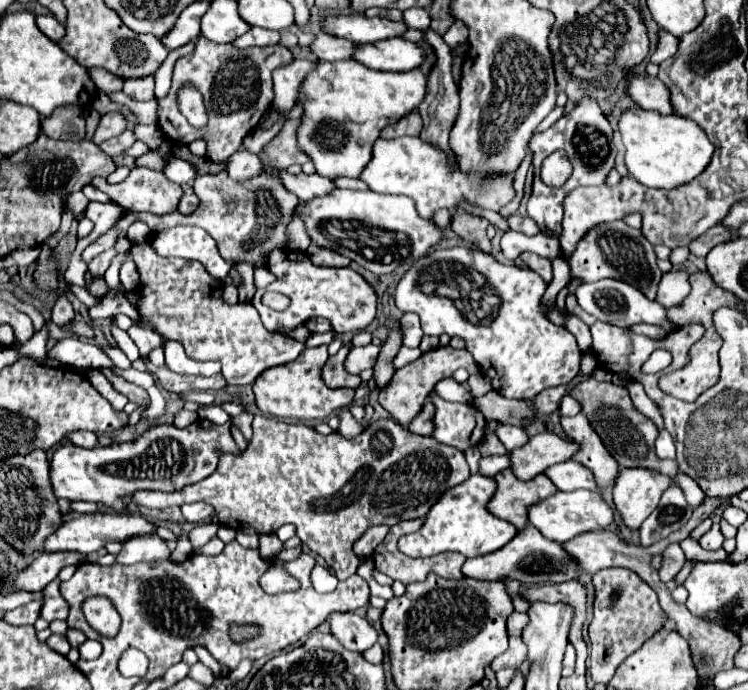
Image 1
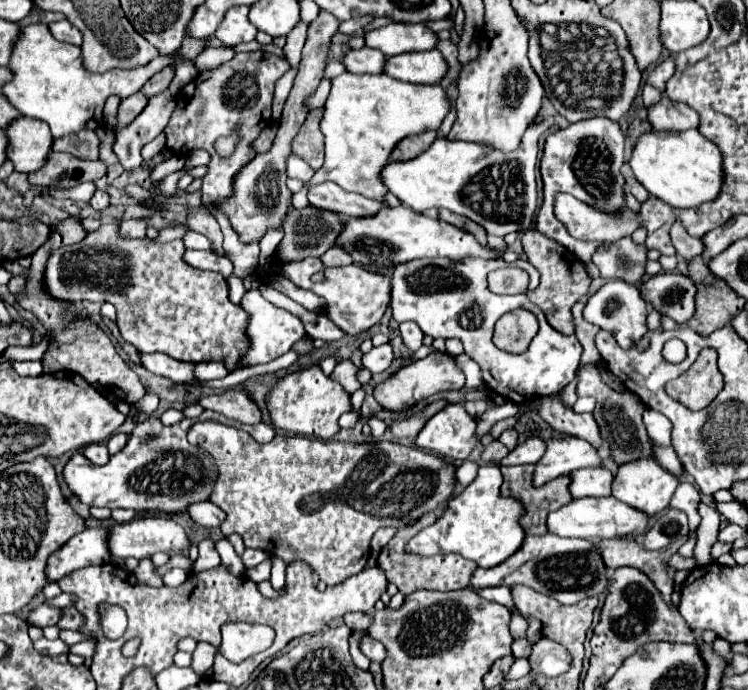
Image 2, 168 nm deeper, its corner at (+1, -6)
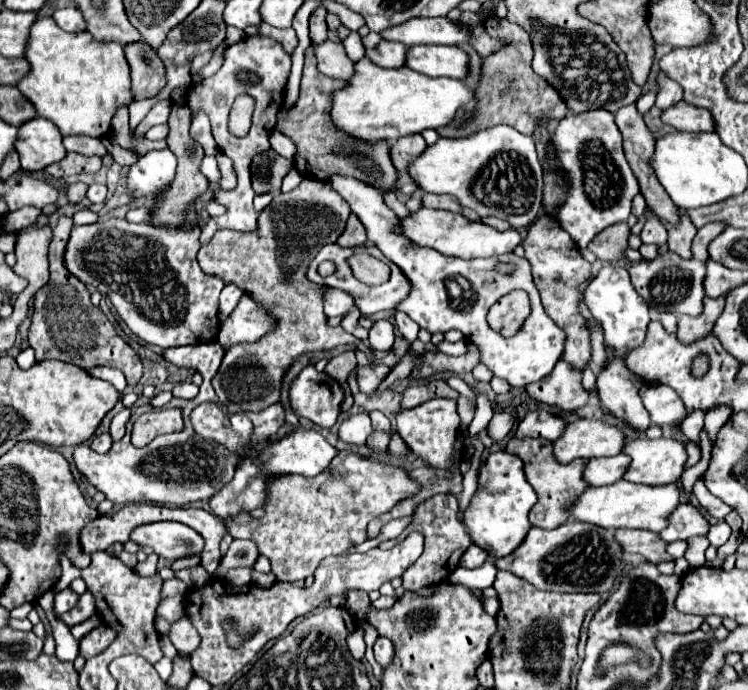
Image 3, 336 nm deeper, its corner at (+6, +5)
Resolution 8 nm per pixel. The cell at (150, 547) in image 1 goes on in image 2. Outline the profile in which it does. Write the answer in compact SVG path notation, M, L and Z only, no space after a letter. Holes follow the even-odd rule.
M142 559L140 565L136 567L134 571L138 583L144 583L144 585L150 585L150 587L161 587L163 585L162 577L154 575L154 565L150 559Z

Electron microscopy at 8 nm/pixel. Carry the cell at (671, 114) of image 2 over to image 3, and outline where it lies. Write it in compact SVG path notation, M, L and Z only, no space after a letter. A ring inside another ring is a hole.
M685 100L665 108L661 112L661 120L683 132L713 132L713 118L705 108L691 106Z

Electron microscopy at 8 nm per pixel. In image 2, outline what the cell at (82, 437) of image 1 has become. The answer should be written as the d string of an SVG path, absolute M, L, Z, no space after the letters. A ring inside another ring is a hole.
M92 445L92 447L86 447L84 449L84 455L92 461L92 463L96 463L96 465L104 465L108 459L110 459L110 453L108 453L108 449L106 449L106 445Z

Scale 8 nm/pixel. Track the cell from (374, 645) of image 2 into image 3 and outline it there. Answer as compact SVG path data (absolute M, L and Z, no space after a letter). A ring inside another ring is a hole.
M377 638L375 644L373 644L373 652L375 652L375 660L385 666L389 664L389 660L393 658L393 642L389 642L387 638Z

